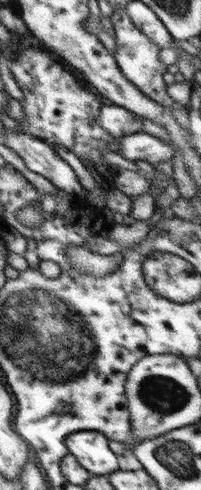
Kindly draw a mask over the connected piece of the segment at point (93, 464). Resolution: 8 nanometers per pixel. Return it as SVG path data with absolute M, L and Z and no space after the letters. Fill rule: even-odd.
M79 431L66 438L71 455L85 470L93 474L109 474L119 470L117 456L107 446L108 438L99 432Z

